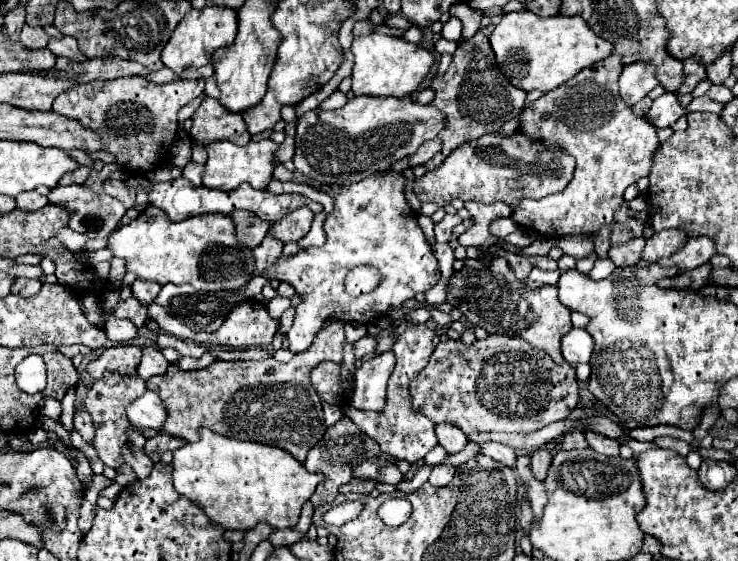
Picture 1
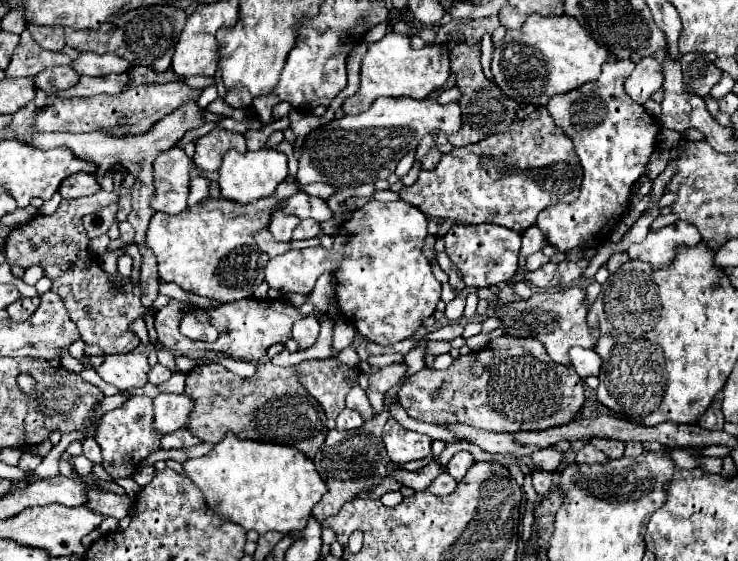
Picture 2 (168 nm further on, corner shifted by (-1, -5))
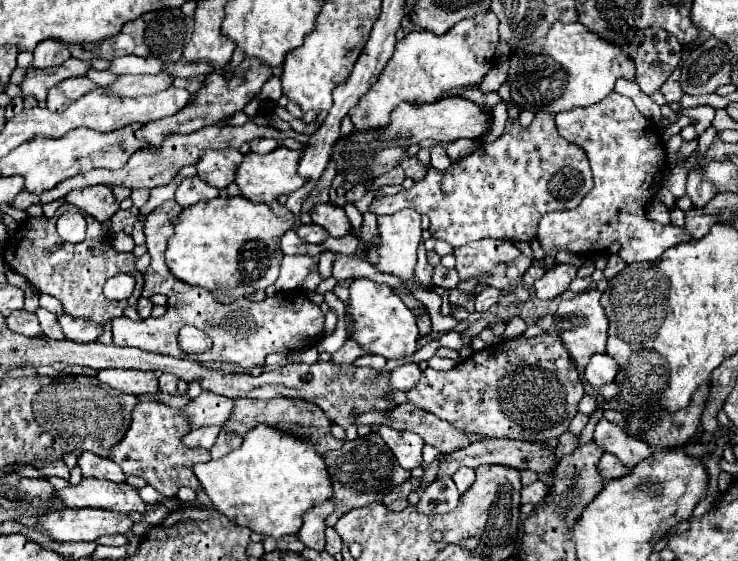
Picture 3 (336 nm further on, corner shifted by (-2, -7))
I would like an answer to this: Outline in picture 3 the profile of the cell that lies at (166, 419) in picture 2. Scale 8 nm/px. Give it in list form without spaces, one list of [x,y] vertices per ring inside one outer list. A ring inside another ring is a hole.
[[[201,393],[193,399],[187,407],[181,409],[187,417],[191,427],[205,427],[205,425],[219,425],[223,427],[233,411],[233,401],[221,395]]]

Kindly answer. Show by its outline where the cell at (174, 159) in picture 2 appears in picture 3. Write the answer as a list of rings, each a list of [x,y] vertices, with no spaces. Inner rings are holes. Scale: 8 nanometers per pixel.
[[[167,201],[155,211],[151,211],[145,221],[145,237],[151,255],[151,265],[143,275],[145,283],[141,294],[144,297],[150,292],[167,295],[169,297],[167,313],[159,319],[145,319],[145,321],[131,321],[127,317],[117,317],[113,321],[113,345],[137,347],[143,351],[171,355],[179,359],[193,357],[199,363],[225,361],[225,363],[237,363],[241,367],[255,367],[255,363],[265,363],[265,357],[269,353],[309,349],[315,347],[325,337],[323,331],[325,315],[321,313],[319,305],[313,303],[301,289],[275,293],[275,297],[265,297],[261,303],[253,303],[249,299],[237,299],[235,303],[223,305],[207,289],[187,285],[179,281],[175,275],[171,275],[169,267],[165,265],[165,249],[169,237],[173,235],[173,223],[181,211],[183,211],[181,205],[177,205],[175,201]],[[183,325],[195,325],[197,329],[205,329],[205,333],[213,339],[213,347],[201,355],[183,353],[177,345],[177,335],[175,335],[175,331],[179,331]]]

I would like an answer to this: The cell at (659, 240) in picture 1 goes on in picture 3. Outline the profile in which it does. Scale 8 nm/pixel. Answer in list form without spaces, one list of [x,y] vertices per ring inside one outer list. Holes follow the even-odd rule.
[[[611,93],[603,99],[603,103],[563,111],[555,115],[555,127],[563,139],[585,149],[593,169],[595,187],[587,193],[579,207],[543,215],[539,221],[537,241],[545,253],[551,249],[599,253],[615,241],[621,245],[621,259],[625,263],[633,263],[655,261],[665,249],[691,241],[691,235],[683,227],[659,225],[645,215],[645,203],[649,203],[651,197],[663,187],[667,159],[657,129],[637,111],[629,97]]]

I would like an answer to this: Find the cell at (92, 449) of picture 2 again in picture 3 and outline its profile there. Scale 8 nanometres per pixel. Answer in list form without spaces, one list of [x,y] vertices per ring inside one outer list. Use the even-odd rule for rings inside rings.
[[[81,453],[79,457],[79,467],[85,479],[95,477],[95,479],[109,479],[115,483],[123,483],[125,475],[121,471],[121,467],[117,467],[115,461],[111,459],[103,459],[99,455],[91,455],[91,453]]]

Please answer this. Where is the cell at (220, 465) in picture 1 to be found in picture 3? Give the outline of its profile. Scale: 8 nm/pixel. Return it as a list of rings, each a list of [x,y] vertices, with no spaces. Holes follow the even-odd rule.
[[[263,425],[251,429],[239,449],[223,459],[199,463],[193,471],[219,513],[241,527],[275,539],[297,533],[301,527],[301,515],[333,497],[333,485],[325,461],[315,451],[313,443]]]

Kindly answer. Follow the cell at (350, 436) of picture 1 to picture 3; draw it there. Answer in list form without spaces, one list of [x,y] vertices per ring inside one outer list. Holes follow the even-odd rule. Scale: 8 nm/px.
[[[371,433],[367,437],[357,437],[355,441],[345,441],[345,445],[339,451],[329,451],[323,455],[323,459],[327,463],[333,489],[335,489],[335,495],[331,501],[337,503],[335,513],[327,517],[329,527],[333,527],[339,521],[339,517],[345,515],[347,511],[365,507],[367,503],[381,501],[383,495],[387,495],[393,487],[411,479],[411,473],[399,467],[395,455],[391,453],[391,449],[385,445],[385,441],[377,433]]]

